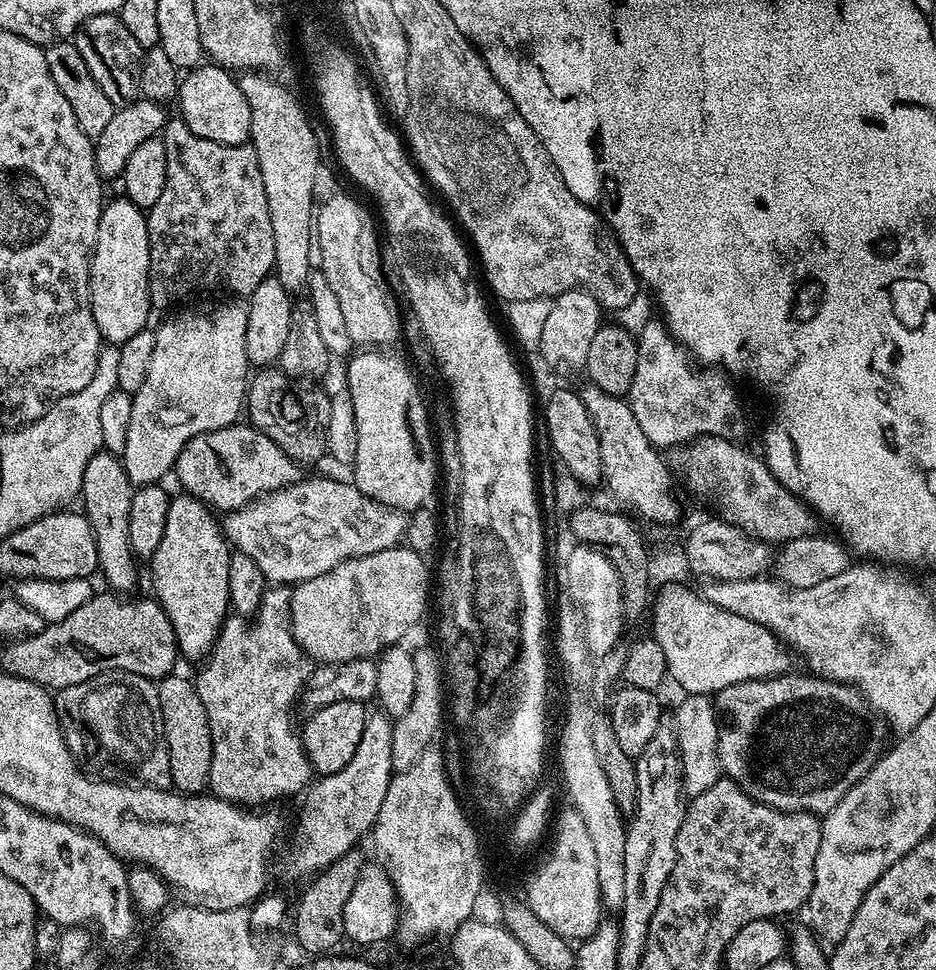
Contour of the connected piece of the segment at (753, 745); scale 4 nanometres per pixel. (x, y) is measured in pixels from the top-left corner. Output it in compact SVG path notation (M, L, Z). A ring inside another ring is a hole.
M768 676L765 680L746 680L715 693L715 707L728 719L719 729L717 754L723 775L743 789L750 798L784 812L827 814L838 806L845 793L868 771L864 764L877 760L882 745L877 740L868 744L864 732L890 732L885 718L868 706L857 688L825 680L823 676Z

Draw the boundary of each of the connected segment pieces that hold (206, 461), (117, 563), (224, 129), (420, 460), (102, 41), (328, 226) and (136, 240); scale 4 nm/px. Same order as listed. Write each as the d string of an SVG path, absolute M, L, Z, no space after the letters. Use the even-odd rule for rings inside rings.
M246 422L196 435L176 459L174 476L187 495L221 512L236 511L268 492L289 488L302 479L301 465L283 452L266 434Z
M95 452L86 462L86 474L82 474L83 511L88 517L90 526L94 530L94 542L98 546L98 568L108 579L113 593L128 594L136 584L136 564L138 557L132 553L130 546L130 502L134 485L128 478L128 471L124 468L124 461L117 453Z
M215 62L201 63L185 76L188 77L185 80L183 77L178 84L178 116L184 125L198 134L198 138L210 138L210 142L222 142L226 146L249 143L252 134L250 106L246 102L246 94L242 94L239 79Z
M360 350L347 361L349 364L346 391L354 402L354 418L358 422L358 454L351 469L351 479L356 489L374 502L398 512L411 514L429 503L428 499L436 488L436 448L432 445L428 408L420 397L420 388L416 385L411 370L398 357L391 356L388 352L391 351Z
M119 15L90 18L76 33L74 42L86 61L90 74L94 74L94 82L102 86L102 91L112 104L117 108L125 108L141 99L140 75L146 49L130 35L130 30L126 30Z
M332 196L321 208L319 205L315 213L314 244L318 249L319 271L323 272L326 282L330 282L334 294L338 294L353 345L392 346L388 344L401 339L402 319L396 309L396 300L388 289L388 280L380 269L382 240L374 216L373 220L354 197Z
M126 198L109 199L98 218L98 238L90 262L90 302L101 341L119 346L149 327L148 312L153 311L148 297L149 270L150 238L145 209Z

